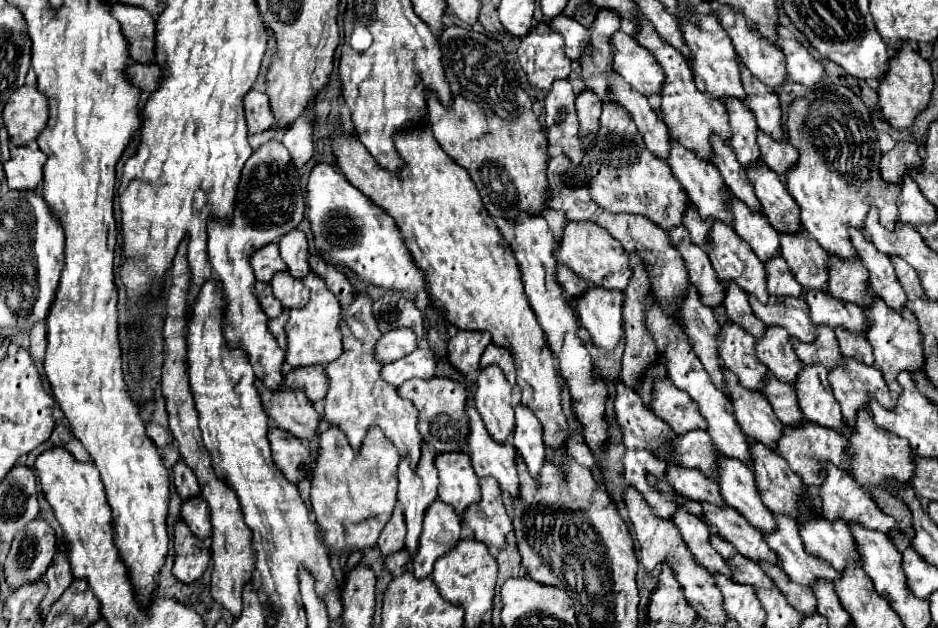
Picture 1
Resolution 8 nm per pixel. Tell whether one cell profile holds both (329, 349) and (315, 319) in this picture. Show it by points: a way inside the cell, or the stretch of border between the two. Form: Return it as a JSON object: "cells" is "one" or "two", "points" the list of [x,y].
{"cells":"one","points":[[324,343]]}

